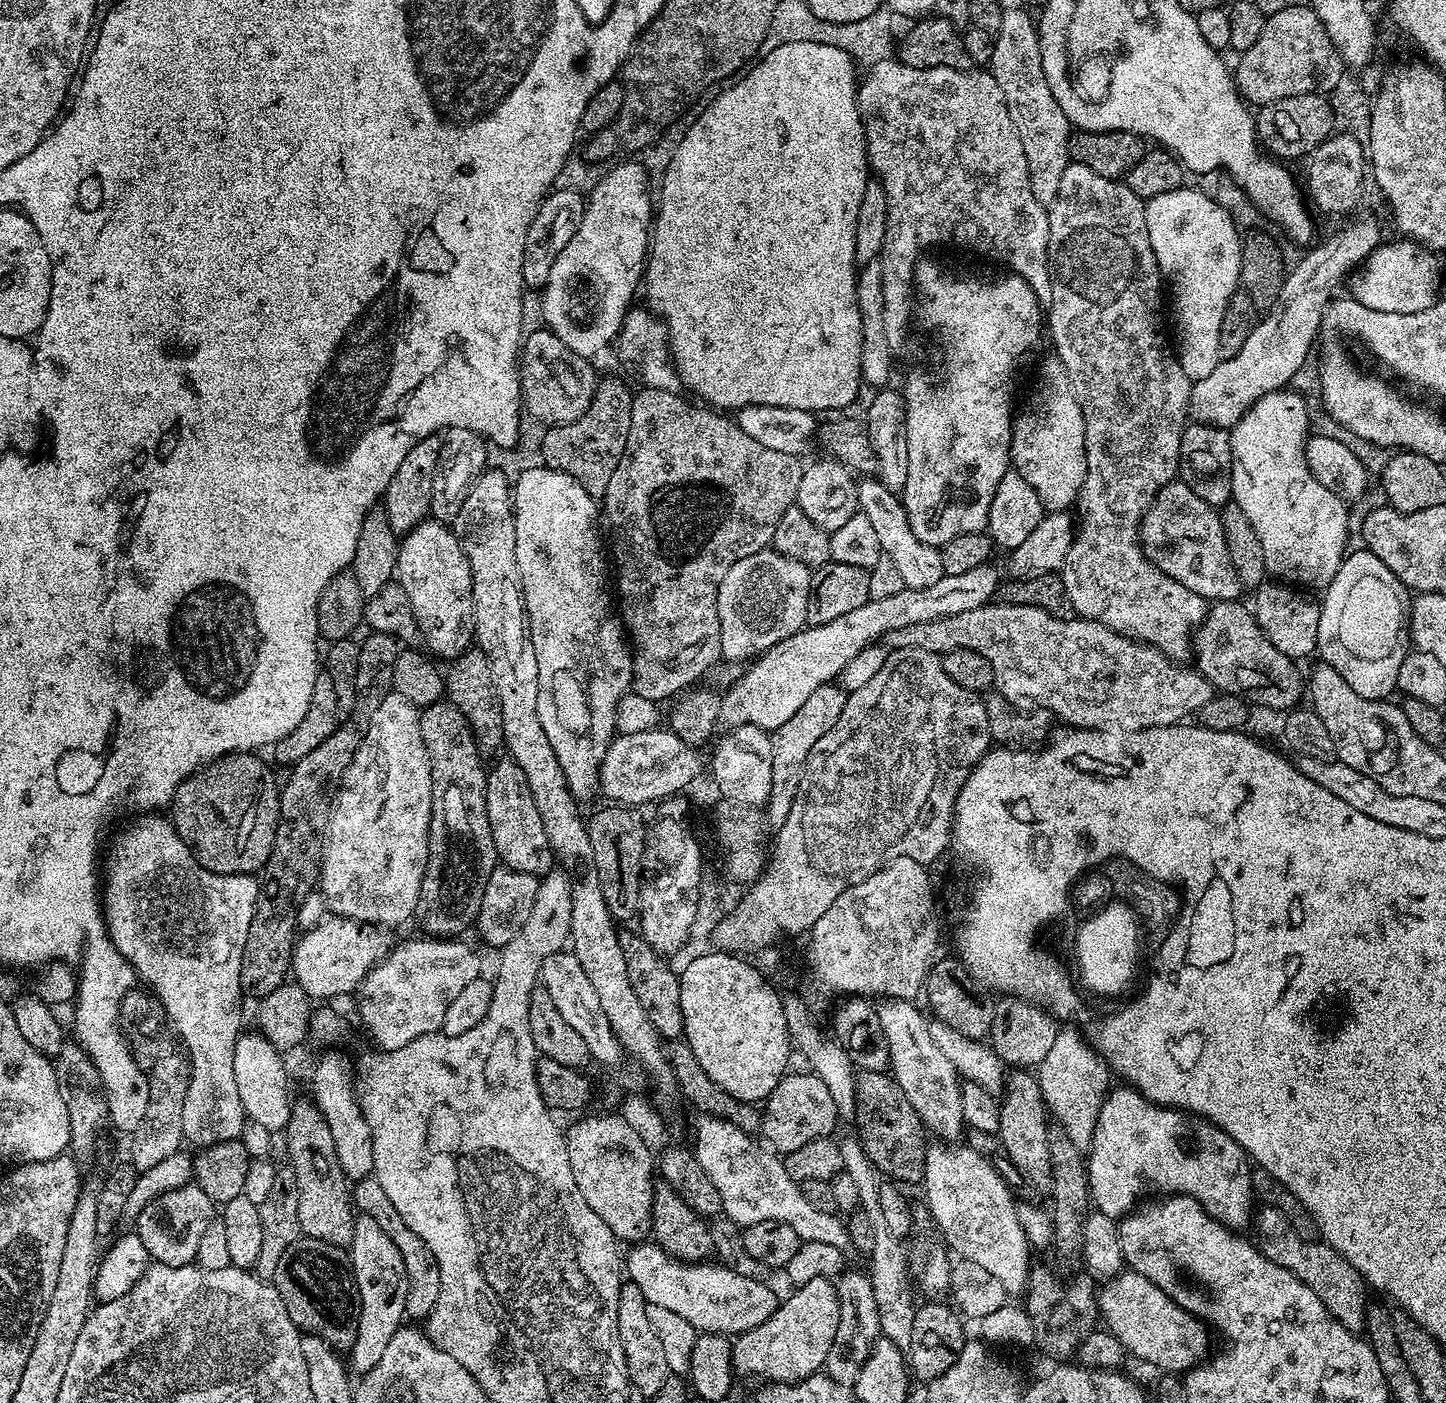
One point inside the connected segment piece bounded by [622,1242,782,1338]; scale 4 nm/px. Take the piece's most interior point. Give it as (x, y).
(713, 1299)

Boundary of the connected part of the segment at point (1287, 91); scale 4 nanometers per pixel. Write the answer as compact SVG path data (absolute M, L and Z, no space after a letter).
M1290 6L1286 10L1271 13L1267 17L1265 25L1262 26L1262 34L1254 42L1254 46L1239 53L1238 60L1240 61L1237 62L1236 68L1234 64L1236 89L1252 106L1269 104L1282 98L1312 92L1312 86L1316 84L1318 76L1322 76L1320 72L1332 68L1336 62L1334 56L1330 56L1330 60L1326 58L1326 50L1324 50L1326 38L1330 38L1330 34L1326 34L1326 26L1322 26L1318 14L1310 6Z

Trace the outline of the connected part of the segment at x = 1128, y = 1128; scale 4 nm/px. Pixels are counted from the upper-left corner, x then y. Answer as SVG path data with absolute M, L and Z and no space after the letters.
M1131 1086L1119 1087L1113 1087L1102 1102L1092 1143L1086 1149L1088 1191L1095 1211L1120 1218L1131 1212L1137 1207L1138 1201L1149 1194L1183 1194L1193 1196L1213 1218L1226 1225L1242 1223L1244 1212L1253 1211L1254 1193L1250 1161L1238 1142L1202 1116L1156 1104Z

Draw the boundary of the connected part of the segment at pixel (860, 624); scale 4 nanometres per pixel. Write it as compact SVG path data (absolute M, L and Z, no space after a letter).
M987 563L974 570L966 570L966 574L945 575L938 582L934 582L934 585L923 590L910 590L904 587L898 594L868 600L848 614L843 614L820 626L805 627L790 638L778 642L763 656L755 657L751 665L753 668L749 672L748 669L741 671L740 677L727 685L725 692L728 693L720 696L720 724L728 730L749 724L760 727L769 734L775 732L798 712L798 706L802 706L802 702L806 702L806 698L810 698L810 694L814 694L818 686L839 677L846 662L850 662L864 647L879 641L884 635L896 629L936 621L938 618L952 617L954 614L964 614L966 610L978 610L978 606L989 603L1002 583L1002 577L992 567L991 563Z

